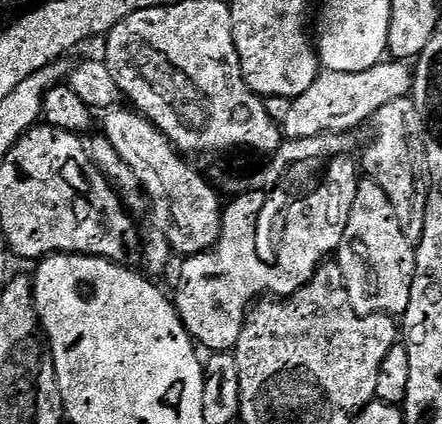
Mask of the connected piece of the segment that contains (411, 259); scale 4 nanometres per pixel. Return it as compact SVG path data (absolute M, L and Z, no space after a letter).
M373 178L358 181L356 202L352 202L348 226L341 236L336 262L344 276L345 290L358 316L401 316L411 301L416 272L417 247L408 242L388 194Z

